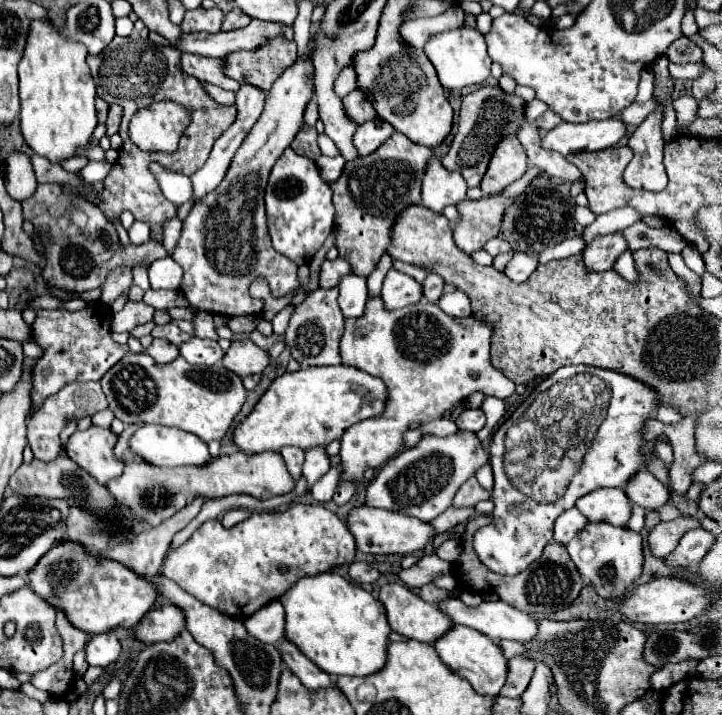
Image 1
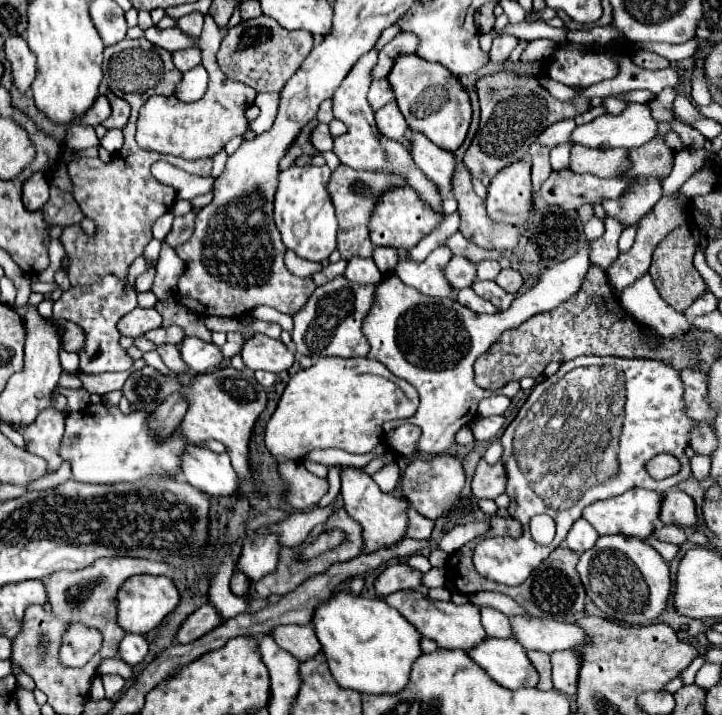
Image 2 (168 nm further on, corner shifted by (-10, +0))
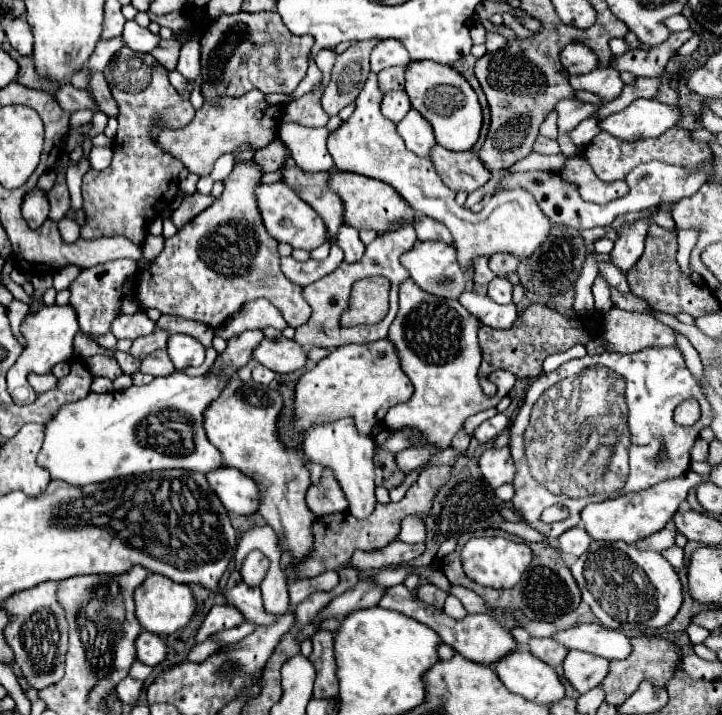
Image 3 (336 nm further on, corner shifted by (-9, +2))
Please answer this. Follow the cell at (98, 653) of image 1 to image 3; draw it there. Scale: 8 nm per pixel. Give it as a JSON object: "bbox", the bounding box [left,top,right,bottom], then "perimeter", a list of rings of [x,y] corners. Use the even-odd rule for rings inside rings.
{"bbox":[137,632,167,666],"perimeter":[[[141,632],[137,638],[137,658],[147,666],[157,666],[167,658],[167,644],[163,636],[153,632]]]}

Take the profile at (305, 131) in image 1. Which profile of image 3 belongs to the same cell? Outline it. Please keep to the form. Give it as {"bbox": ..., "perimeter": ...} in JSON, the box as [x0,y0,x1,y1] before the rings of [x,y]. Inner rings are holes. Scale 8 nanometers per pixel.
{"bbox":[253,140,285,172],"perimeter":[[[277,140],[271,146],[267,146],[265,150],[257,150],[253,156],[253,162],[257,162],[263,172],[275,172],[285,162],[285,146]]]}

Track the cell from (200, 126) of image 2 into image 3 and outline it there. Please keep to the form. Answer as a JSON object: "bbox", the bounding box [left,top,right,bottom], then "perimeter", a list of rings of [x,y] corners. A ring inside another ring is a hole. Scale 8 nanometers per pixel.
{"bbox":[155,90,281,176],"perimeter":[[[251,90],[241,98],[221,98],[211,106],[209,102],[197,110],[193,122],[181,130],[155,130],[157,144],[179,158],[185,168],[197,176],[209,176],[213,164],[223,154],[233,154],[241,146],[249,146],[251,150],[261,150],[277,140],[277,124],[279,124],[281,108],[277,104],[267,104],[265,94],[259,90]]]}

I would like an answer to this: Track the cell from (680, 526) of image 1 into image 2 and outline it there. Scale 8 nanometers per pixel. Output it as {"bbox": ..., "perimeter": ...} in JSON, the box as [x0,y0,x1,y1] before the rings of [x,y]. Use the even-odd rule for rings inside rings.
{"bbox":[656,526,686,544],"perimeter":[[[662,526],[656,530],[656,536],[664,542],[672,542],[672,544],[684,544],[686,542],[686,534],[680,526]]]}

